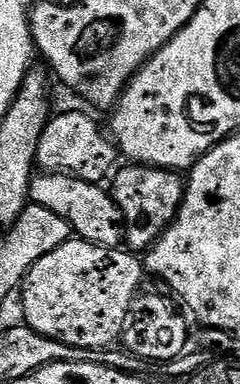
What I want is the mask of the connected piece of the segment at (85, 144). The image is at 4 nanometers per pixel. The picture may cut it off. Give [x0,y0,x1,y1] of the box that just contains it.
[36,112,119,184]

